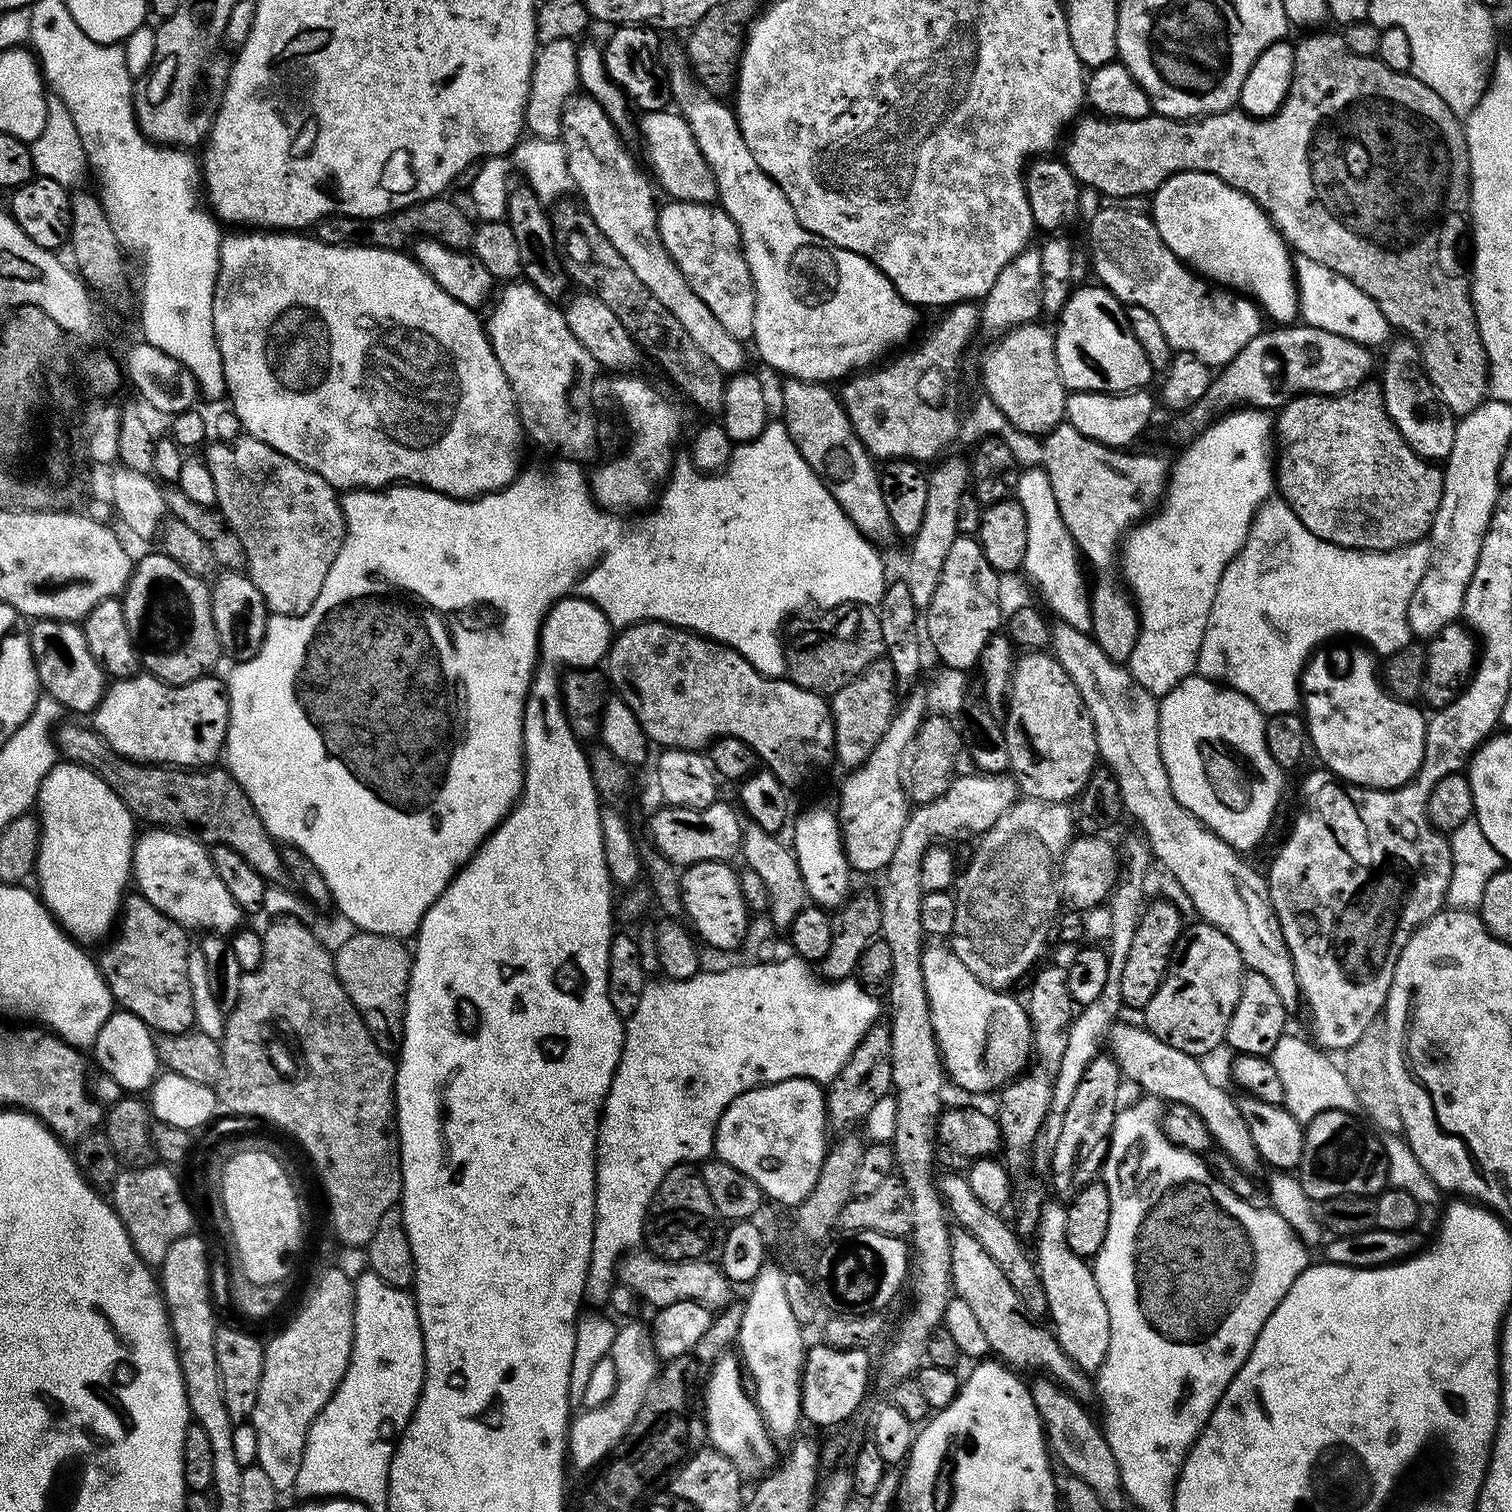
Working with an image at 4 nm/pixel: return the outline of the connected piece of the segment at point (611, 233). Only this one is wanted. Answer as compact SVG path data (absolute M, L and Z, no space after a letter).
M587 94L573 96L560 114L560 135L575 191L580 191L582 207L594 218L598 230L610 238L610 246L626 258L630 270L638 274L646 290L650 290L666 311L682 322L682 330L694 338L694 343L718 365L718 370L725 374L743 373L748 356L739 338L732 333L735 331L729 325L714 318L714 310L710 310L710 306L694 294L690 282L686 282L672 261L672 255L660 237L657 193L653 181L643 167L640 169L636 165L635 158L628 153L620 132L607 117L606 111Z

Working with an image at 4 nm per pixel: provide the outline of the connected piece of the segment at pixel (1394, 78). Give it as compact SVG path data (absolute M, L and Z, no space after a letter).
M1316 30L1311 34L1304 34L1300 41L1294 44L1294 74L1290 82L1290 90L1282 102L1282 106L1272 116L1257 118L1248 115L1243 110L1229 110L1216 112L1213 116L1201 116L1190 120L1172 120L1169 116L1153 114L1143 116L1137 120L1121 120L1109 118L1099 114L1084 114L1075 121L1071 129L1072 141L1063 145L1062 159L1067 164L1070 174L1085 189L1093 188L1104 196L1144 196L1155 194L1162 185L1179 172L1205 172L1222 178L1234 190L1246 194L1259 208L1267 212L1274 227L1280 231L1280 237L1296 256L1314 259L1323 266L1328 266L1334 274L1340 274L1349 279L1354 286L1377 303L1379 310L1397 333L1416 343L1420 351L1420 359L1424 362L1424 373L1428 381L1440 397L1440 403L1453 416L1459 418L1470 414L1485 400L1489 399L1488 387L1488 355L1486 346L1482 346L1482 338L1476 321L1476 311L1472 301L1472 286L1470 283L1470 268L1466 263L1466 256L1460 253L1460 247L1466 244L1466 233L1470 228L1470 213L1472 211L1472 175L1468 161L1468 143L1464 137L1464 124L1461 117L1455 116L1411 71L1399 72L1390 70L1375 56L1354 54L1346 46L1343 35Z

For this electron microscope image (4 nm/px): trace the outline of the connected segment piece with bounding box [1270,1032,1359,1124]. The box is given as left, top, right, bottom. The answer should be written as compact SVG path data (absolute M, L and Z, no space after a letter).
M1285 1032L1270 1057L1282 1081L1284 1107L1303 1124L1307 1124L1318 1114L1330 1109L1342 1109L1344 1112L1353 1113L1359 1104L1350 1082L1346 1081L1343 1069L1328 1059L1327 1053L1320 1051L1306 1038L1305 1040L1292 1032Z

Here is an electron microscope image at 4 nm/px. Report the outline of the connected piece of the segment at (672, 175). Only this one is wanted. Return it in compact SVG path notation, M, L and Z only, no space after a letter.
M679 111L645 112L639 118L638 134L640 130L640 136L644 139L644 152L648 155L649 164L647 167L659 191L664 191L672 200L689 200L695 204L715 201L716 179L706 158L702 158L702 150L698 150L698 142L694 142L690 126Z

